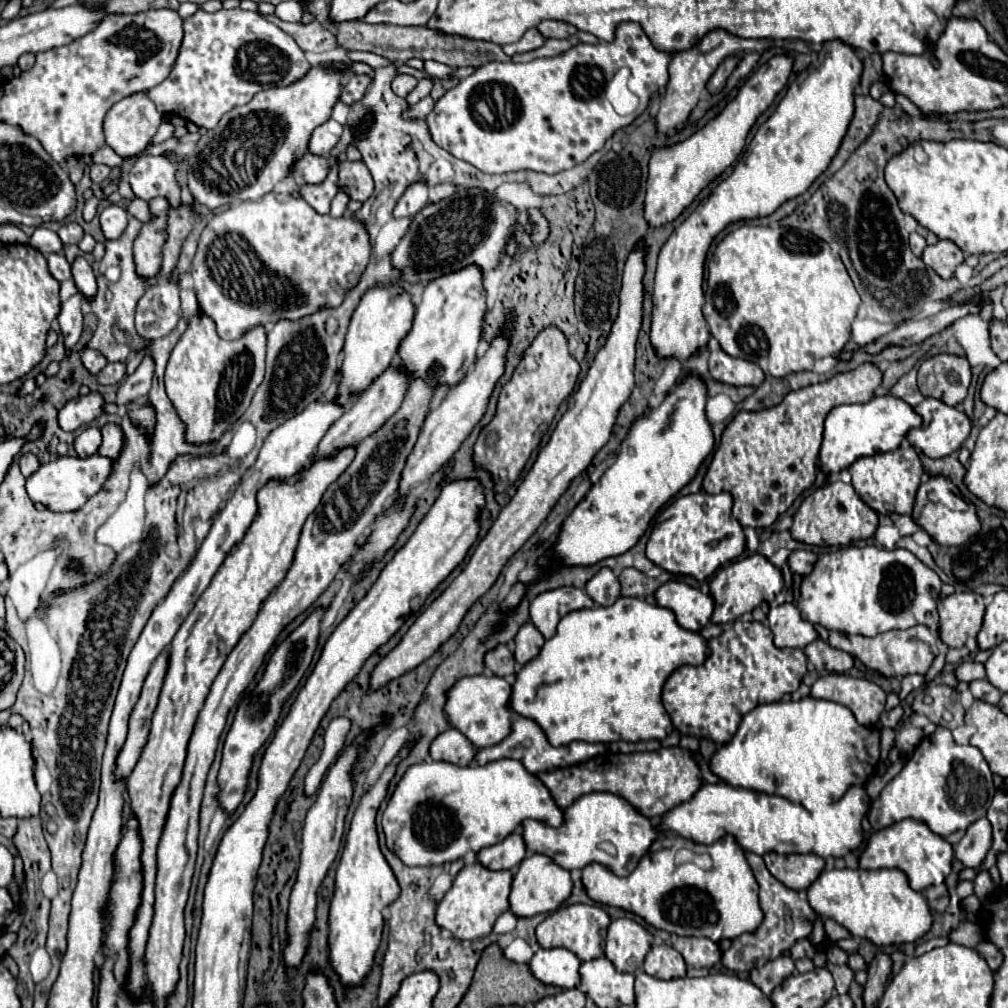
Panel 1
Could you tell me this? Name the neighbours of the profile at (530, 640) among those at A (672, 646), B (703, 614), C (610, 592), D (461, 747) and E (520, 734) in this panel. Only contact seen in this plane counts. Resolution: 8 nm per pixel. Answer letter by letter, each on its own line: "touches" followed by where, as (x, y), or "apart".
A: touches (534, 656)
B: apart
C: apart
D: apart
E: apart

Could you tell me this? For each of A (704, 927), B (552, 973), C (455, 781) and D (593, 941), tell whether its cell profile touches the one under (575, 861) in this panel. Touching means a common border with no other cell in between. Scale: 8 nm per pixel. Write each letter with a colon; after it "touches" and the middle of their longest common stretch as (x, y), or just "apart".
A: touches (629, 871)
B: apart
C: touches (545, 822)
D: apart

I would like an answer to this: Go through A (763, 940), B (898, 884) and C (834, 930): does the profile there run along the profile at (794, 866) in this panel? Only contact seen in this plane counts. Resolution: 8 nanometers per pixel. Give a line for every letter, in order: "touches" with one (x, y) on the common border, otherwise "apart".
A: touches (777, 878)
B: touches (814, 880)
C: apart

